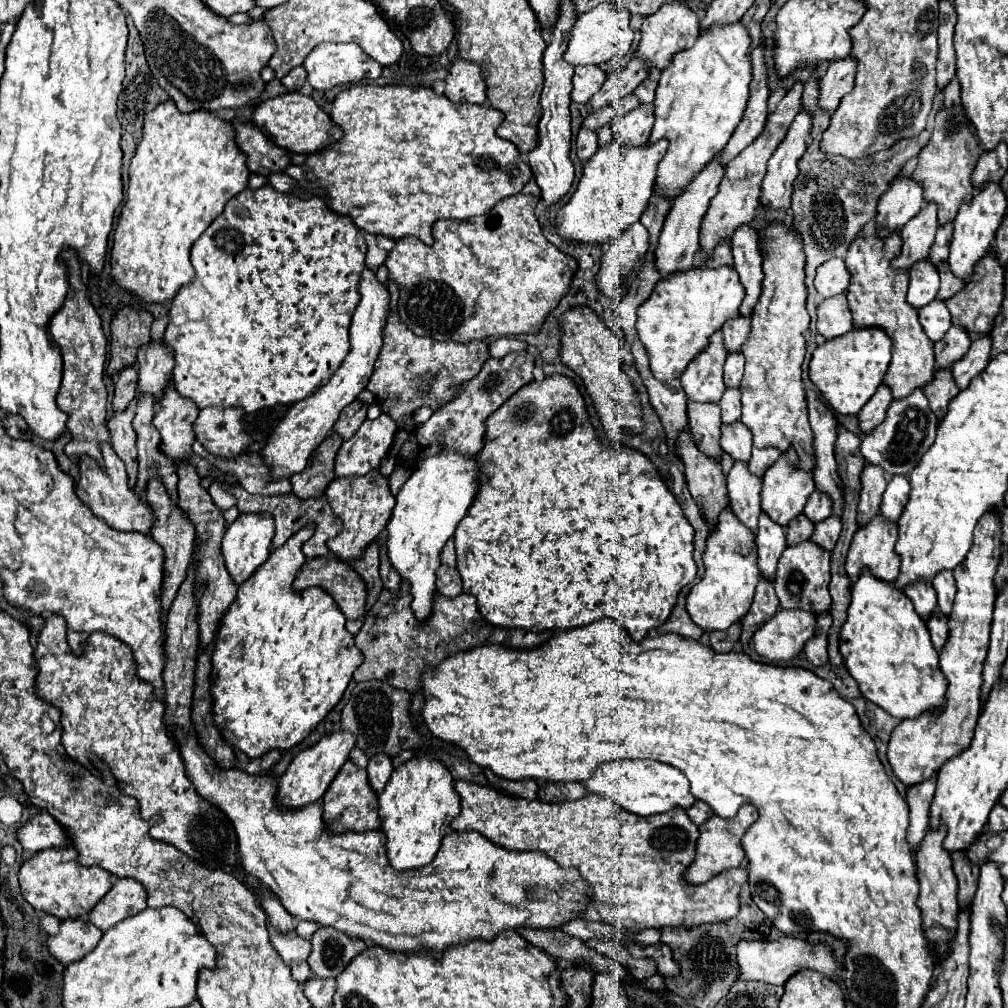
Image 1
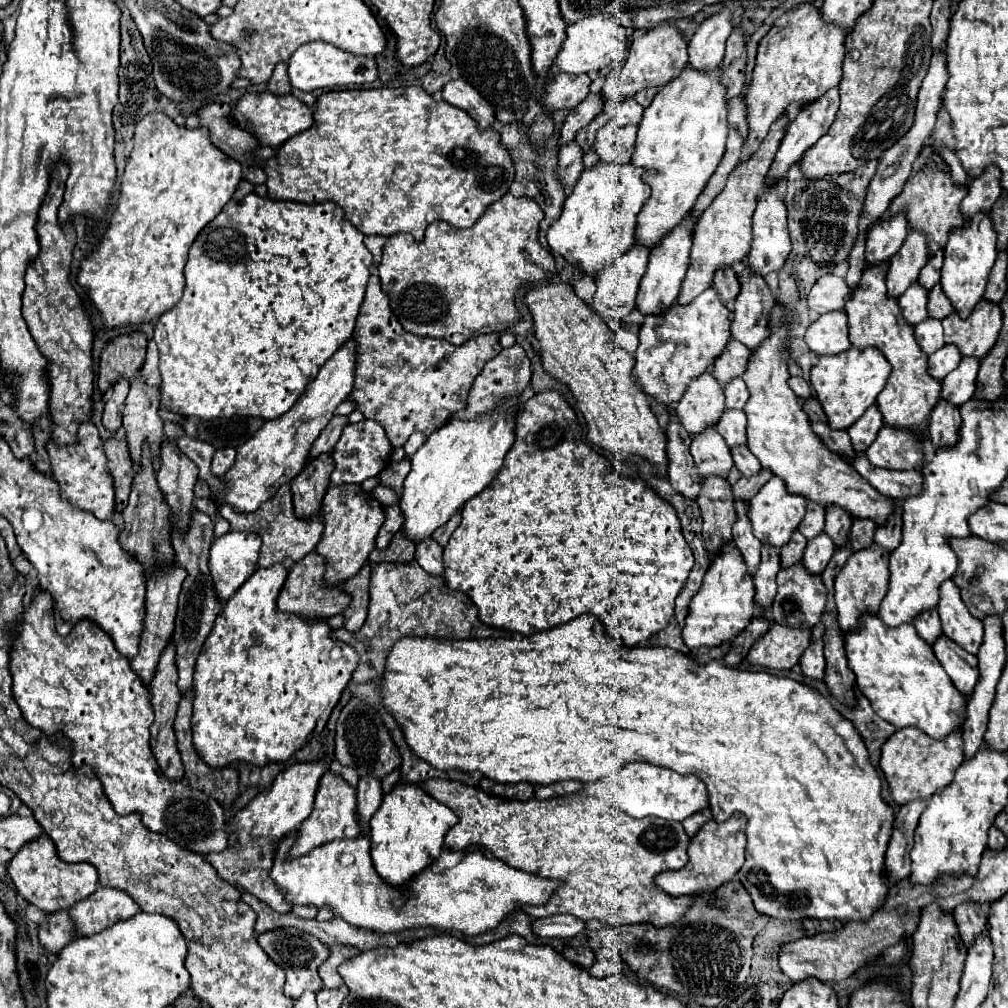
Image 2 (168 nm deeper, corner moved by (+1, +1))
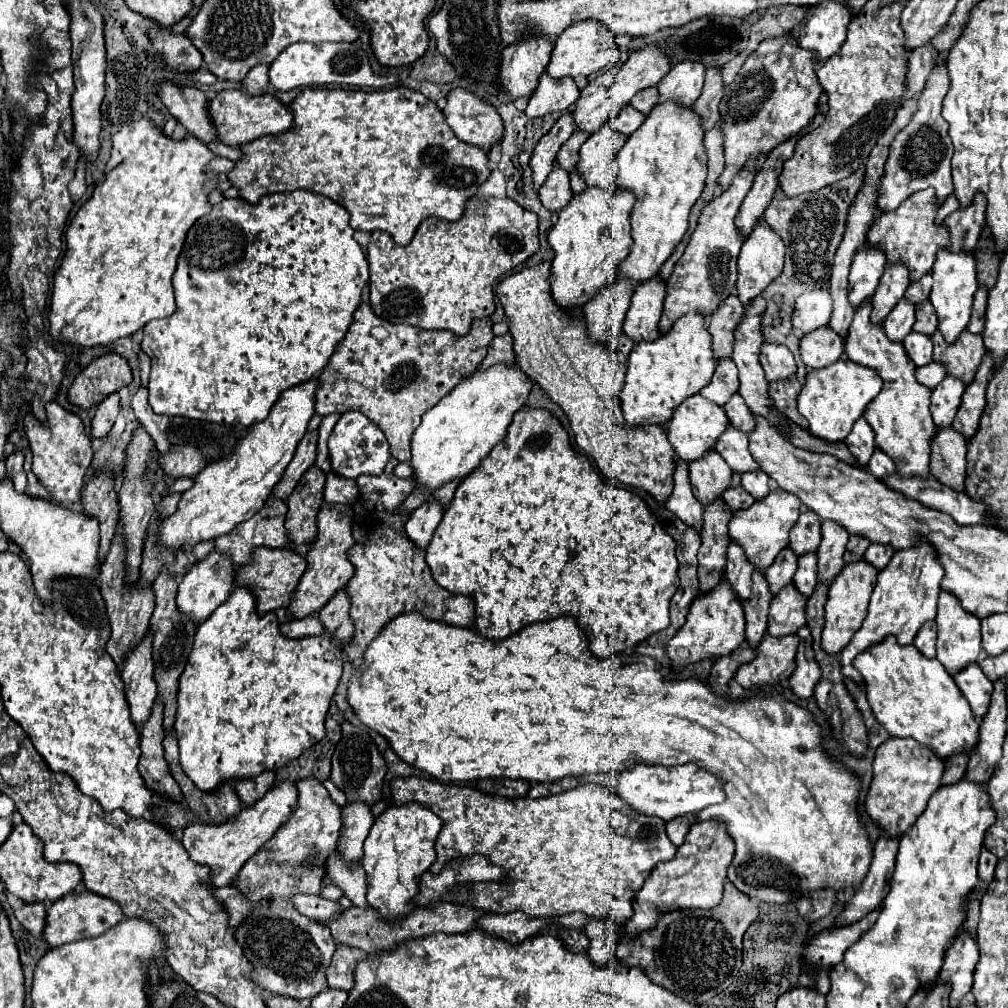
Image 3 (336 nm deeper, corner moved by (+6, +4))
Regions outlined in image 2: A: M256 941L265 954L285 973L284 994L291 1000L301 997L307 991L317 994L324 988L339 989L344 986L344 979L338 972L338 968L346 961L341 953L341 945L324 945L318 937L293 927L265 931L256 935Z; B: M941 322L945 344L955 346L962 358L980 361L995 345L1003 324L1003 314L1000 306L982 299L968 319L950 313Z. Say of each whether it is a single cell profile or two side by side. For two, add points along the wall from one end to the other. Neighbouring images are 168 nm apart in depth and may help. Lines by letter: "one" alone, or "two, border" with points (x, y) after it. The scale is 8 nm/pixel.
A: two, border (330, 946), (328, 956), (318, 966), (317, 970), (324, 987)
B: one

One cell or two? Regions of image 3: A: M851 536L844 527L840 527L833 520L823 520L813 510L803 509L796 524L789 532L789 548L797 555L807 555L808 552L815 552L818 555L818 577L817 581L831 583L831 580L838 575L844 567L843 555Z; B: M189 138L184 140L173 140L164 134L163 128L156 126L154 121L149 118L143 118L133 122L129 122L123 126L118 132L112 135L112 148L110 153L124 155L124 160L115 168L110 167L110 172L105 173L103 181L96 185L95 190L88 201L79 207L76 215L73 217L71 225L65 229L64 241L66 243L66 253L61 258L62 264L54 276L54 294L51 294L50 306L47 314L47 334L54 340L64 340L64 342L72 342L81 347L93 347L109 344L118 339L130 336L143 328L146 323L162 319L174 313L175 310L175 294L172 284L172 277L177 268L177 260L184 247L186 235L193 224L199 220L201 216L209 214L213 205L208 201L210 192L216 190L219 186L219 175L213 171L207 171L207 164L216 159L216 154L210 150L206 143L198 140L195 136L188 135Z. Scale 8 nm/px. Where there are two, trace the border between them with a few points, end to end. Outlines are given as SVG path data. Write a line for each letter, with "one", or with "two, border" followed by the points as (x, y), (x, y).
A: two, border (821, 521), (821, 537), (816, 551)
B: one

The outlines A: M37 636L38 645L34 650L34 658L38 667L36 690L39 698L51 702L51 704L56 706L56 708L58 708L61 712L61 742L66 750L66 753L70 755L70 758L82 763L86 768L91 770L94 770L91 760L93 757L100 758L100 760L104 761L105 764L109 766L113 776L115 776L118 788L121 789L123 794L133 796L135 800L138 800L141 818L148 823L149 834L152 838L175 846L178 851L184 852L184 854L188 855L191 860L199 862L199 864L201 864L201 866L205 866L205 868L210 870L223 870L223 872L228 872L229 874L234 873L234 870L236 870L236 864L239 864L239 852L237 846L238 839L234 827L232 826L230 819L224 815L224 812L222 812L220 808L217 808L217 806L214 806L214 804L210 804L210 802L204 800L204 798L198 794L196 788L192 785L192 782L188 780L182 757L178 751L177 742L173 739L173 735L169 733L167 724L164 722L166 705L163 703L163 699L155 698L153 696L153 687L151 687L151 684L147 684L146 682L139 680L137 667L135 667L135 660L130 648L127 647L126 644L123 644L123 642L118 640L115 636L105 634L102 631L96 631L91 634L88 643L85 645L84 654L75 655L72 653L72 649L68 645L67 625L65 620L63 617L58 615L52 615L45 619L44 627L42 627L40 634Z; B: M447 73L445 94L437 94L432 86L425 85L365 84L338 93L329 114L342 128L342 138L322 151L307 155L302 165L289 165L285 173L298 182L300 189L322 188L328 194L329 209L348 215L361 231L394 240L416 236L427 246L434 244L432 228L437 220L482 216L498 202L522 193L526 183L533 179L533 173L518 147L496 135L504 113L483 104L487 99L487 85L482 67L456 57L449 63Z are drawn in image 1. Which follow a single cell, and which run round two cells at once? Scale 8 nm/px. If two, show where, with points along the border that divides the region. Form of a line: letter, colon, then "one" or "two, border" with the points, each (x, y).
A: one
B: two, border (444, 94), (456, 102), (482, 104)

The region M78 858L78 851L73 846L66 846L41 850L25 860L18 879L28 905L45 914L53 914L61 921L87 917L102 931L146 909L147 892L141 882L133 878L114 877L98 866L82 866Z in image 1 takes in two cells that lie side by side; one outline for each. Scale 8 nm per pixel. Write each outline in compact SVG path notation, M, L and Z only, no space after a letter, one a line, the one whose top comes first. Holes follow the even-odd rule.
M66 846L66 848L41 850L41 852L36 852L34 856L25 860L18 873L18 879L22 895L28 905L33 906L37 911L45 912L45 914L53 914L61 921L81 917L88 918L90 911L97 906L103 896L110 892L114 875L98 866L82 866L78 858L78 851L75 851L73 846Z
M114 877L110 892L90 911L88 919L105 931L125 918L139 914L146 907L147 892L141 882Z

